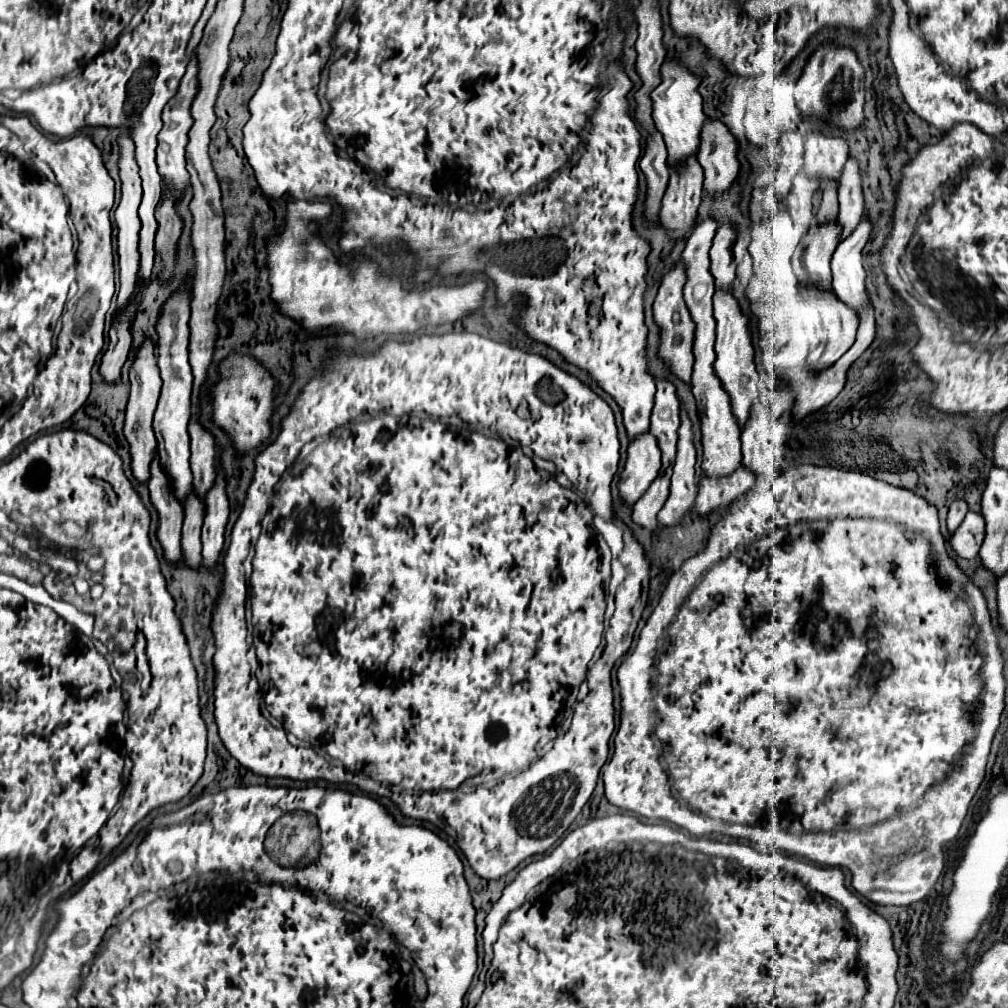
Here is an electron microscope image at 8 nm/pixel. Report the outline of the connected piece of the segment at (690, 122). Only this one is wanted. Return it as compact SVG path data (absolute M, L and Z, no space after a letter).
M666 60L662 64L662 84L652 90L652 102L654 102L654 122L656 128L662 132L666 148L668 148L668 164L672 168L680 166L684 160L690 156L698 154L700 150L700 134L702 134L702 124L706 120L702 112L702 96L698 94L698 84L700 78L688 72L682 64Z

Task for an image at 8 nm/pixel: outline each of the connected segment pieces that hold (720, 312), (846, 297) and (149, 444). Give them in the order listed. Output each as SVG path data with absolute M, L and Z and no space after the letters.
M716 292L714 294L714 320L716 320L716 362L714 372L720 378L724 390L732 398L732 414L740 422L740 428L746 426L750 418L750 408L758 398L758 372L754 368L754 348L748 332L748 318L740 312L740 306L732 292Z
M864 214L858 228L844 242L838 244L830 264L832 288L838 294L840 302L852 308L856 316L860 316L860 312L868 308L868 294L864 288L866 272L862 266L862 248L870 238L870 230L872 224Z
M146 340L140 346L140 350L136 352L136 360L134 360L132 370L130 370L130 400L128 400L128 406L126 406L126 422L124 422L124 438L128 442L130 458L132 458L132 464L130 464L132 476L140 484L148 482L148 466L154 460L154 452L156 452L152 416L154 416L156 402L158 402L158 396L160 396L160 386L162 386L162 378L158 374L154 344L150 340Z

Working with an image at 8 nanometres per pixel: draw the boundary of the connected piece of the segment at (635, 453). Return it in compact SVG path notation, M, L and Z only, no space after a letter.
M642 434L642 438L630 442L628 460L618 480L618 494L622 504L634 506L644 494L644 490L648 490L652 480L656 480L658 472L660 472L658 442L652 434Z

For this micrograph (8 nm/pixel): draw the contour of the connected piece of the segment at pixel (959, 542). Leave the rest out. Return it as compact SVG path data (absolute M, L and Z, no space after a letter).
M968 512L960 528L952 534L950 546L960 558L972 560L978 556L982 540L984 540L984 518L978 512Z

